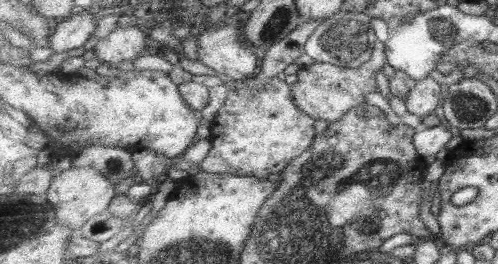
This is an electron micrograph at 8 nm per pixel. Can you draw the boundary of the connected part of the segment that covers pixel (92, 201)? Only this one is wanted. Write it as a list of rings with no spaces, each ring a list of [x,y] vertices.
[[[92,167],[73,168],[58,173],[53,177],[52,185],[47,193],[47,202],[53,205],[56,221],[60,225],[71,227],[78,232],[90,219],[109,209],[111,201],[118,195],[116,185],[108,177],[98,173]]]

